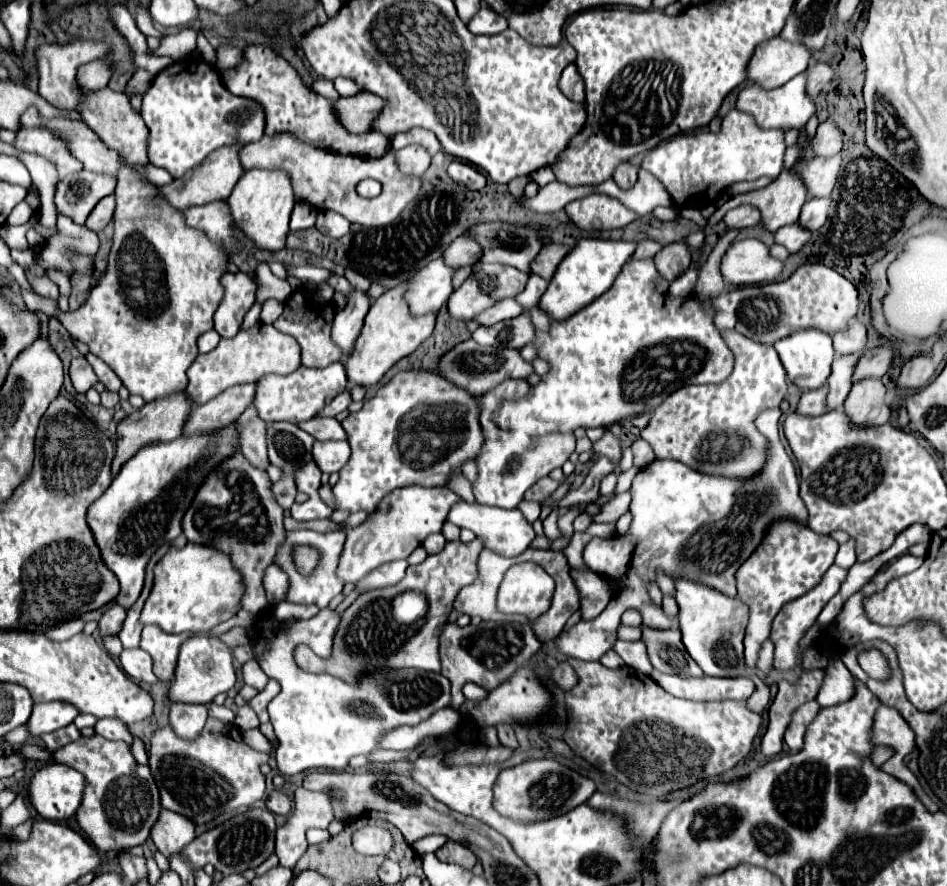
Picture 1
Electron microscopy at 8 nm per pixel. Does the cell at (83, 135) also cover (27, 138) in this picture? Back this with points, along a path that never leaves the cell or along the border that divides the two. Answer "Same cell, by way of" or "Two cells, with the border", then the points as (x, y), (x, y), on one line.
Two cells, with the border (21, 128), (46, 126), (48, 129), (51, 129), (57, 136), (60, 136), (62, 139), (65, 139), (68, 142), (70, 151), (83, 163), (83, 168)

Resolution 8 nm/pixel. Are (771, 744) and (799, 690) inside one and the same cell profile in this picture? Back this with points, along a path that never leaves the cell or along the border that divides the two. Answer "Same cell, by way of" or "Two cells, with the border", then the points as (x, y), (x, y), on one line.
Same cell, by way of (785, 718)

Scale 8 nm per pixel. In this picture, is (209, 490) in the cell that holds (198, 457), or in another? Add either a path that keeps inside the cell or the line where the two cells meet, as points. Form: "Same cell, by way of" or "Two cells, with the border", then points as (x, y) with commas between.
Two cells, with the border (182, 519), (192, 499), (194, 499), (197, 488), (207, 478), (207, 474), (238, 450)

